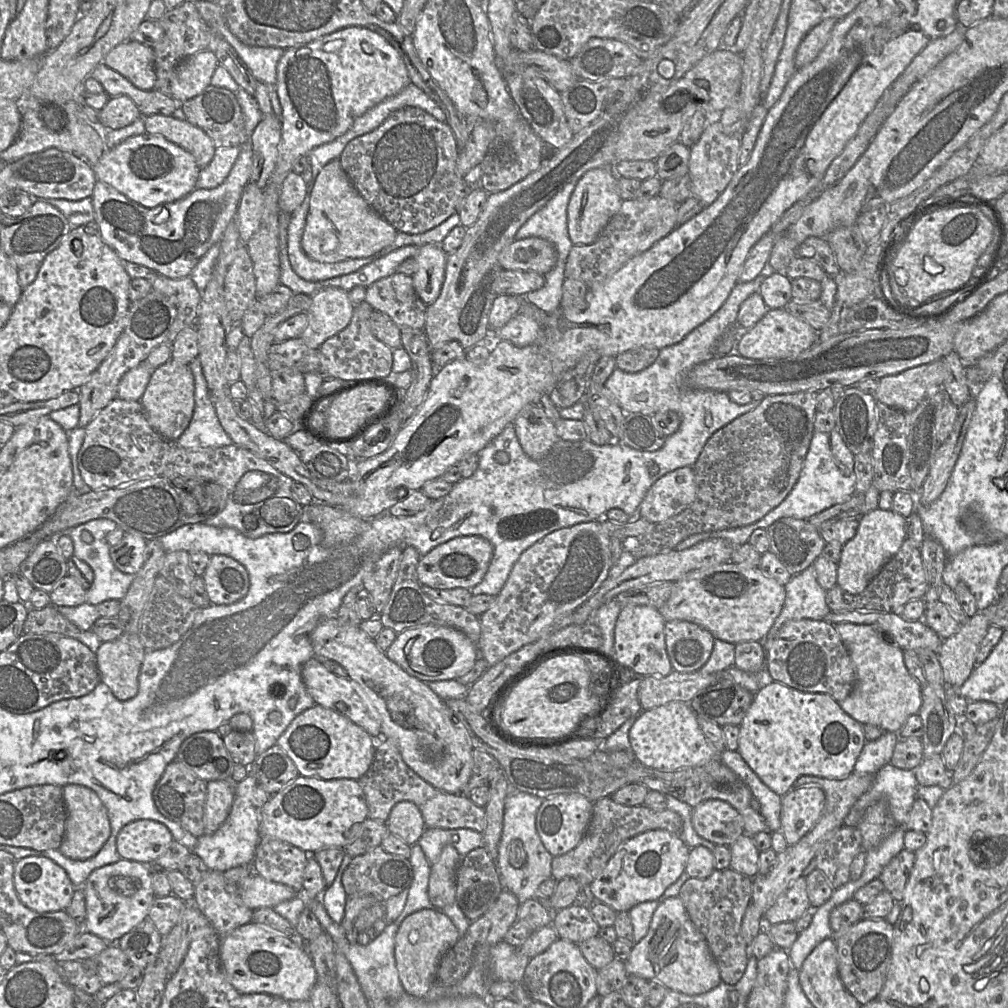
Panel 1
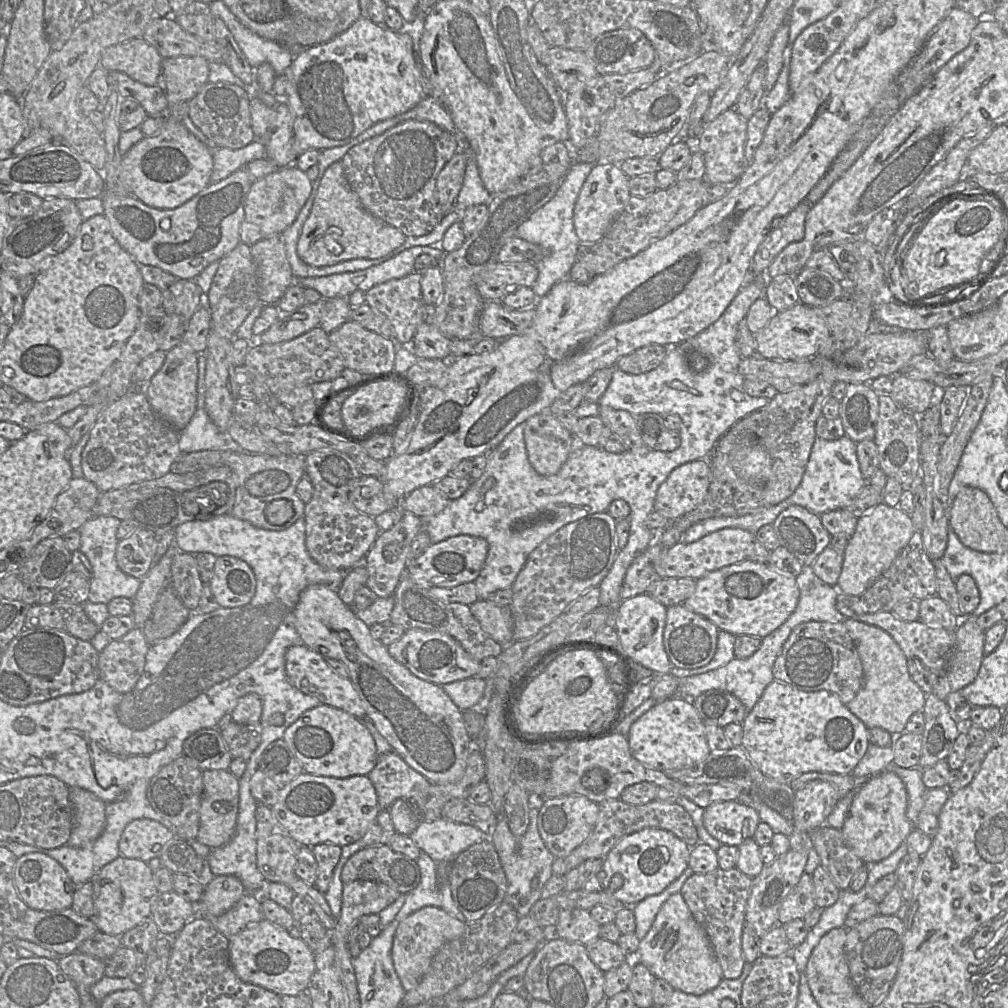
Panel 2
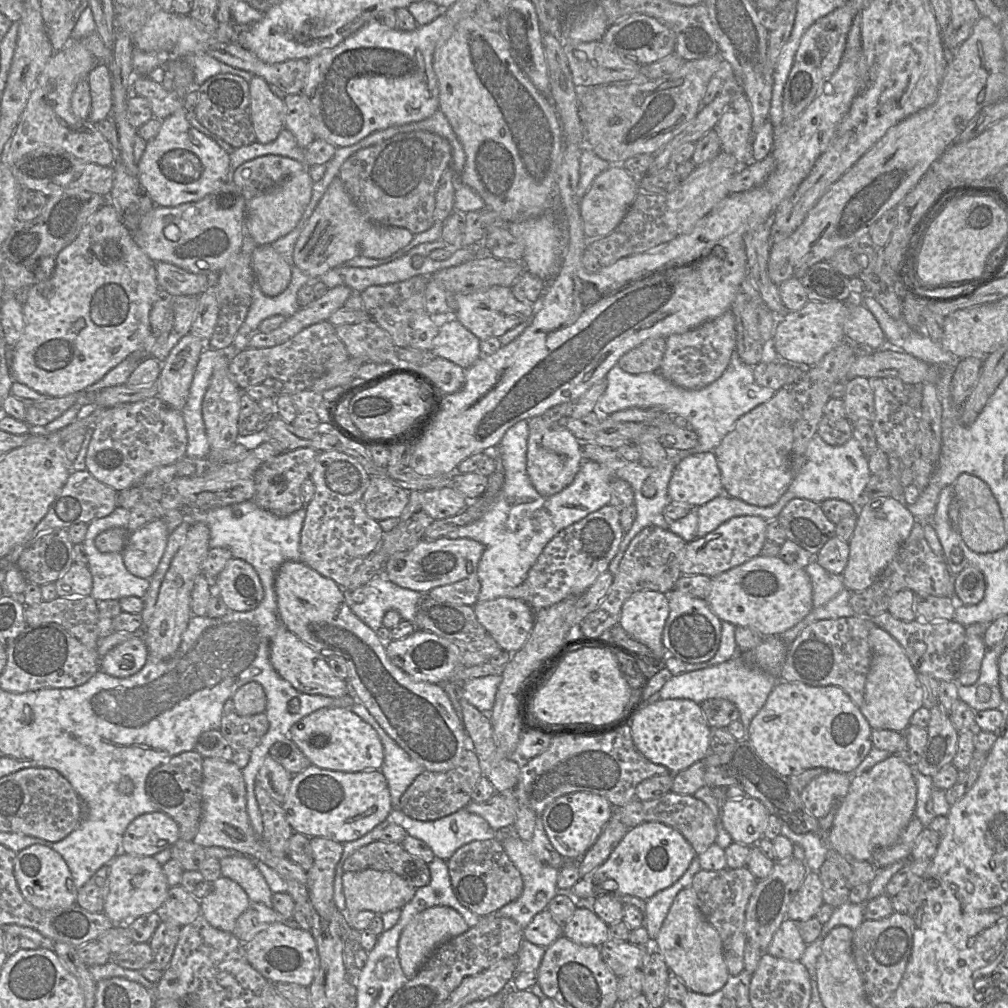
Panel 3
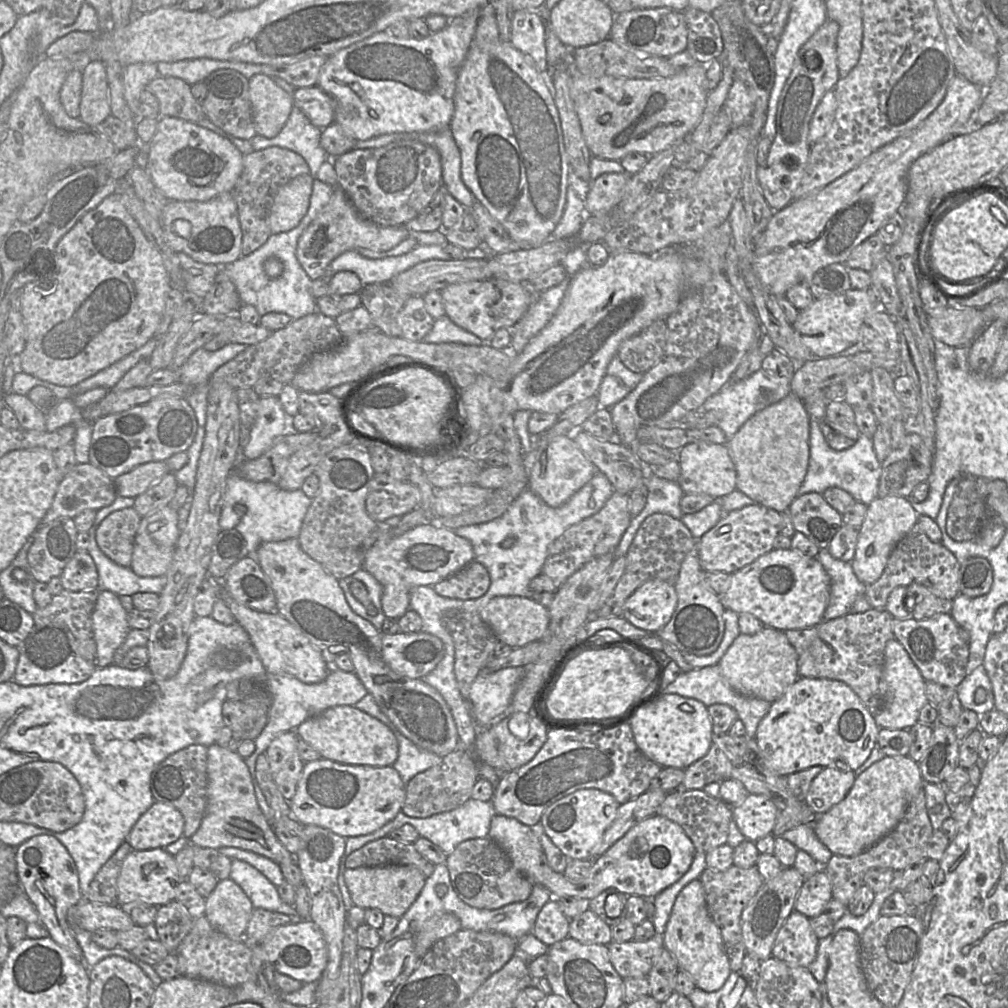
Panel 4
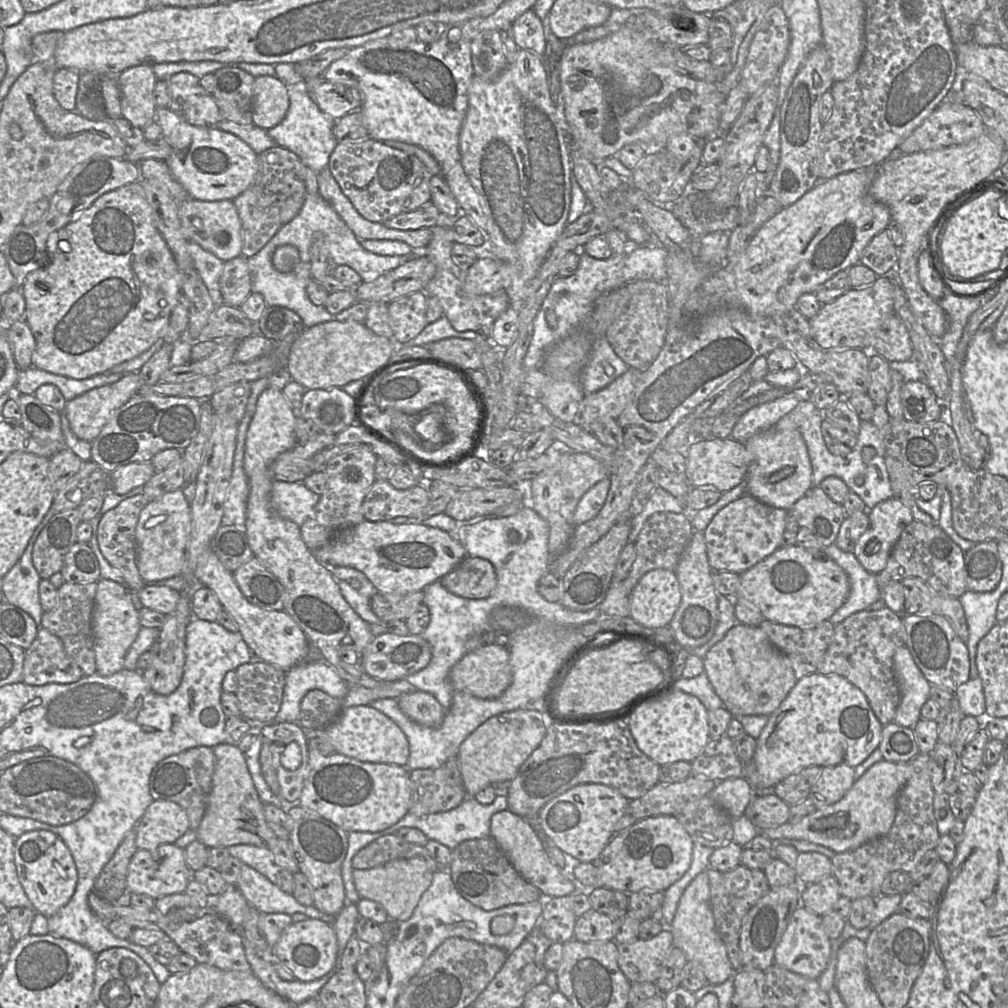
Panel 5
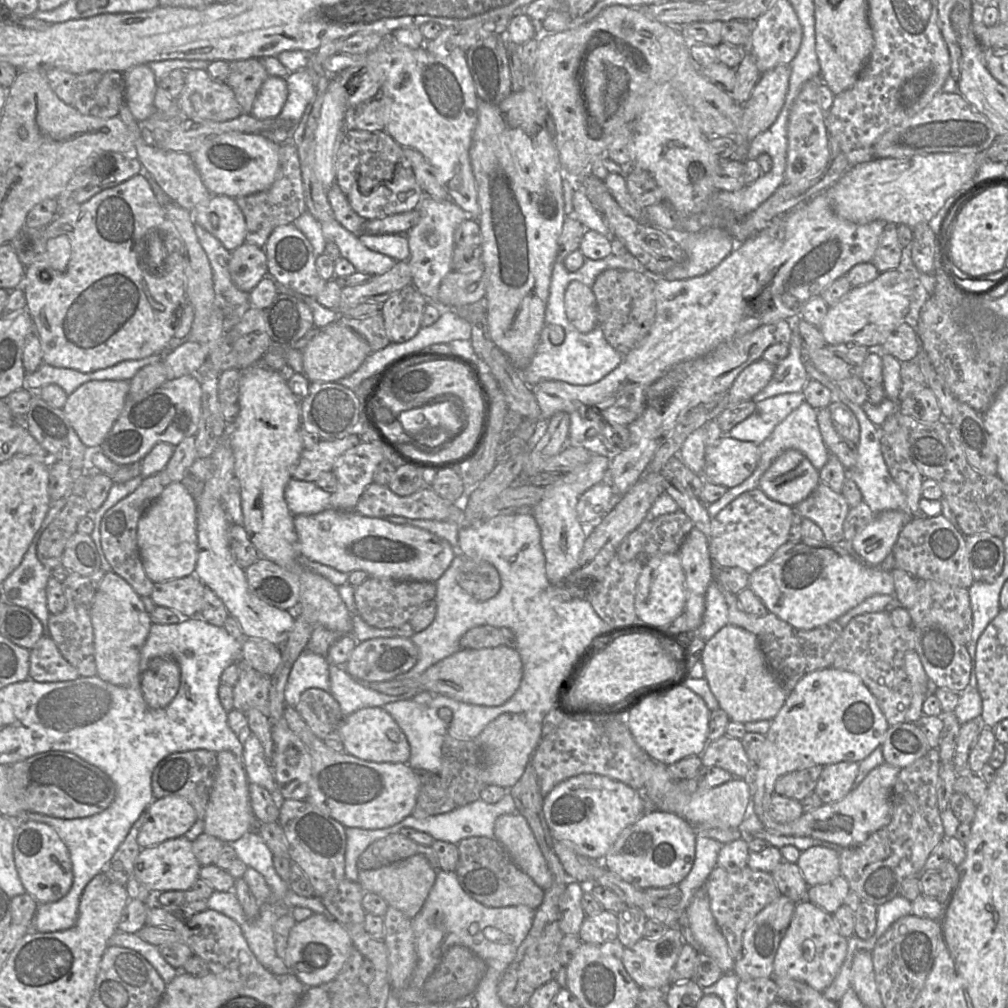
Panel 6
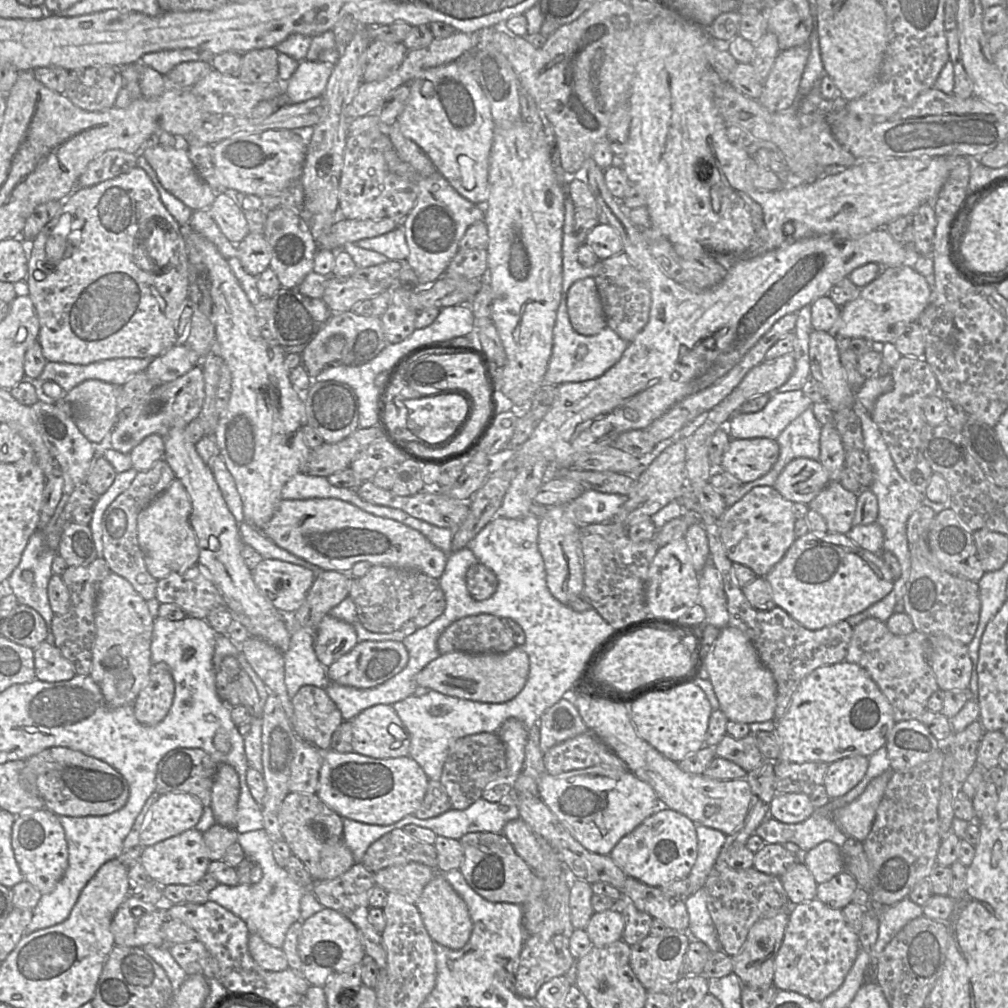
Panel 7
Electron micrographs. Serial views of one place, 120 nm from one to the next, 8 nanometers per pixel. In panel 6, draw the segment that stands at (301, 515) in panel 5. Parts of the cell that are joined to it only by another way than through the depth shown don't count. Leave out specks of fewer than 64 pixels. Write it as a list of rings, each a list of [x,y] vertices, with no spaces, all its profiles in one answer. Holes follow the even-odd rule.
[[[291,478],[286,485],[284,496],[294,516],[317,514],[330,507],[331,494],[315,482]]]

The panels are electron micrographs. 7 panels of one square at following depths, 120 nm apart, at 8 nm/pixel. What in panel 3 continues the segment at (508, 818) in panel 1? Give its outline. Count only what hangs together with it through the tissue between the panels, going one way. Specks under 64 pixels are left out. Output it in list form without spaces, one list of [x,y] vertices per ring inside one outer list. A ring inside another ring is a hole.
[[[541,815],[537,816],[537,821],[534,827],[533,837],[530,841],[522,840],[515,830],[505,830],[502,846],[507,853],[512,863],[519,870],[524,888],[520,897],[493,914],[495,916],[506,917],[514,920],[521,928],[526,928],[532,921],[534,916],[544,911],[550,901],[559,892],[557,888],[557,880],[559,870],[566,864],[566,862],[574,862],[579,860],[567,860],[552,846],[541,820]]]

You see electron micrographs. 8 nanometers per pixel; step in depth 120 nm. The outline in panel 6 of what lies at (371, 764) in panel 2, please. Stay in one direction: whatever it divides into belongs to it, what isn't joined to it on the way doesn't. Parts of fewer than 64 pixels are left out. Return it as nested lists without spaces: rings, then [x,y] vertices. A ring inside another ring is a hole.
[[[366,707],[355,711],[349,716],[344,717],[337,731],[344,745],[344,752],[359,759],[376,763],[408,763],[410,758],[410,745],[405,733],[398,723],[383,707]],[[394,729],[399,734],[399,741],[392,741],[388,737],[388,731]]]

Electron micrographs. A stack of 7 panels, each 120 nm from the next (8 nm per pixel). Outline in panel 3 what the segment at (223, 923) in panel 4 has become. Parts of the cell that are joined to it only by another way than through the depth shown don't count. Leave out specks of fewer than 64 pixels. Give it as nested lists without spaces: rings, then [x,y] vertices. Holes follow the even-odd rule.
[[[223,876],[211,884],[209,893],[200,900],[201,914],[209,924],[230,933],[249,904],[250,899],[244,889]]]

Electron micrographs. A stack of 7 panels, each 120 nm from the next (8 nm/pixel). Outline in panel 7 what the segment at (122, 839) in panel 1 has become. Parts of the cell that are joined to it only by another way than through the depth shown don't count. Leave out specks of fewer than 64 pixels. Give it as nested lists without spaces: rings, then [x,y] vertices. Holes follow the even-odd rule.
[[[168,792],[161,794],[152,805],[147,823],[139,836],[142,847],[195,828],[203,813],[204,806],[192,794]]]

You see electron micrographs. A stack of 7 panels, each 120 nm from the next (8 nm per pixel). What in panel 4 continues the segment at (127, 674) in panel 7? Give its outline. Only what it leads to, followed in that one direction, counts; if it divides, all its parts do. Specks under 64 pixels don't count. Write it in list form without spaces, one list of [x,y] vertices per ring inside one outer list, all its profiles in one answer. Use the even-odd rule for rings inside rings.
[[[99,591],[92,613],[92,630],[96,642],[96,666],[107,667],[113,664],[115,651],[124,642],[130,631],[127,611],[120,603],[119,596],[110,591]]]

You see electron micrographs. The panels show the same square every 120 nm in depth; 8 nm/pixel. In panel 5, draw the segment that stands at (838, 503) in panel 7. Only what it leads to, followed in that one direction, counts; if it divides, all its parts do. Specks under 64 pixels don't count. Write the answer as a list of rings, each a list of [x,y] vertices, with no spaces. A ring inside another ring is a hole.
[[[819,486],[811,487],[788,512],[793,514],[800,527],[809,529],[823,547],[835,544],[840,526],[846,518],[842,505],[834,502]]]

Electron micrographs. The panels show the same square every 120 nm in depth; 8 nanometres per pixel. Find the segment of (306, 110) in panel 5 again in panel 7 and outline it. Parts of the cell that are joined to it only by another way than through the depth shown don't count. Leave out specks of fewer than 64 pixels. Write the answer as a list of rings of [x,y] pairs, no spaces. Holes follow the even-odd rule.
[[[303,60],[284,83],[285,104],[298,104],[323,95],[334,65]]]

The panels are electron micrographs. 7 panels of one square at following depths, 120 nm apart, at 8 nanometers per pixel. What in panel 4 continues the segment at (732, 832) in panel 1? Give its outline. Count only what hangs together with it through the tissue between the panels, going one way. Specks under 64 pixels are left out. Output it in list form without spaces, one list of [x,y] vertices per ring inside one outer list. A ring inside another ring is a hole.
[[[748,794],[740,803],[731,807],[732,819],[746,840],[756,842],[772,834],[779,810],[766,796]]]

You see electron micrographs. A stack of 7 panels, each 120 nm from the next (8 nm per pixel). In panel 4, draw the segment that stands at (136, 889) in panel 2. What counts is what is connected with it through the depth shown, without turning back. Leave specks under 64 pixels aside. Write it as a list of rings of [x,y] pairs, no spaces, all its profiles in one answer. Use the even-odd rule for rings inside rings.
[[[164,848],[132,850],[125,857],[117,879],[116,904],[127,913],[133,904],[165,905],[176,900],[176,888],[181,881],[174,856]]]

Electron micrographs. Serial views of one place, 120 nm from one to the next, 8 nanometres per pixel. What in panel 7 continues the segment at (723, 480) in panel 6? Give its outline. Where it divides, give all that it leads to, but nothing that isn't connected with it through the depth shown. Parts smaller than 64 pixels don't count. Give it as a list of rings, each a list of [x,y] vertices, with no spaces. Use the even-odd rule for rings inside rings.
[[[769,438],[731,439],[719,469],[746,484],[767,474],[779,457],[779,445]]]

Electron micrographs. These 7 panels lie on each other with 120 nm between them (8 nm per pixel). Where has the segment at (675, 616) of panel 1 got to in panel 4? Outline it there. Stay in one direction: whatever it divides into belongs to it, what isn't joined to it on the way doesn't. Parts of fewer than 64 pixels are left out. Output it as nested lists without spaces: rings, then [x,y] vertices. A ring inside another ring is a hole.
[[[773,549],[732,574],[729,589],[718,597],[724,609],[750,613],[764,626],[783,632],[810,628],[823,621],[830,599],[830,577],[815,557],[793,549]]]

